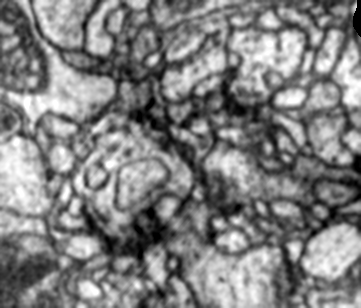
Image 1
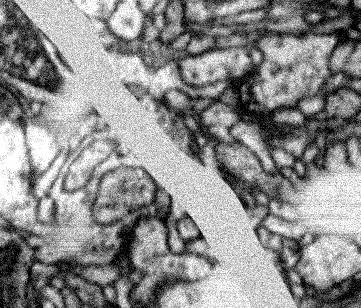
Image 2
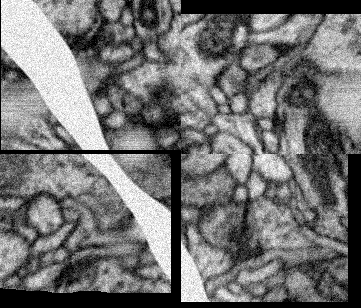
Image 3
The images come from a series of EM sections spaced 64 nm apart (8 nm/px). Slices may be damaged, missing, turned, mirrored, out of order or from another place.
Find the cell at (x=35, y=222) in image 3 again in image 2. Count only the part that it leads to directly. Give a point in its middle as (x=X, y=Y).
(x=149, y=250)

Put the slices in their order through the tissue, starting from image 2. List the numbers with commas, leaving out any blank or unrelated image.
2, 1, 3

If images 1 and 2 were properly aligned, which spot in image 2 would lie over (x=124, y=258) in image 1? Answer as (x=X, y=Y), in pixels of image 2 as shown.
(x=90, y=265)

